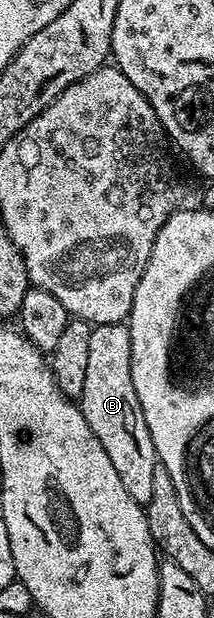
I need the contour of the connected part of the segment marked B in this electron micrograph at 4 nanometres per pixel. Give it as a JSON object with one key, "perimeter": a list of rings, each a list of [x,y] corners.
{"perimeter":[[[125,322],[93,326],[91,348],[87,351],[87,372],[83,376],[83,384],[79,391],[79,405],[87,424],[91,424],[91,432],[95,432],[107,456],[111,456],[111,464],[115,464],[115,472],[119,472],[123,488],[131,492],[131,500],[148,504],[151,500],[157,453],[153,447],[151,432],[147,432],[147,424],[139,408],[139,396],[135,396],[135,384],[131,380],[131,332]]]}

